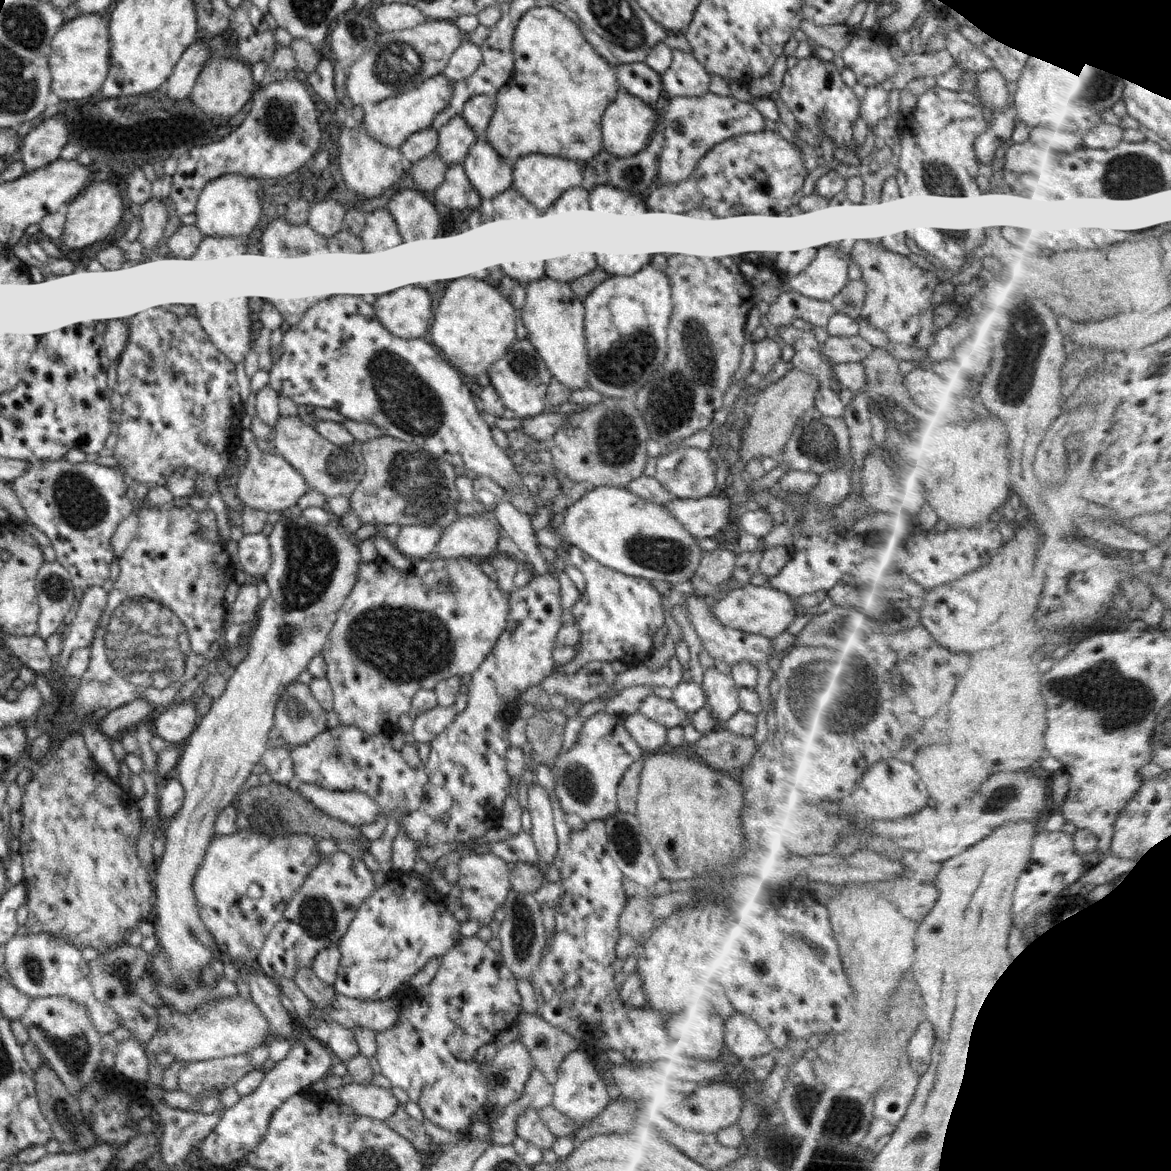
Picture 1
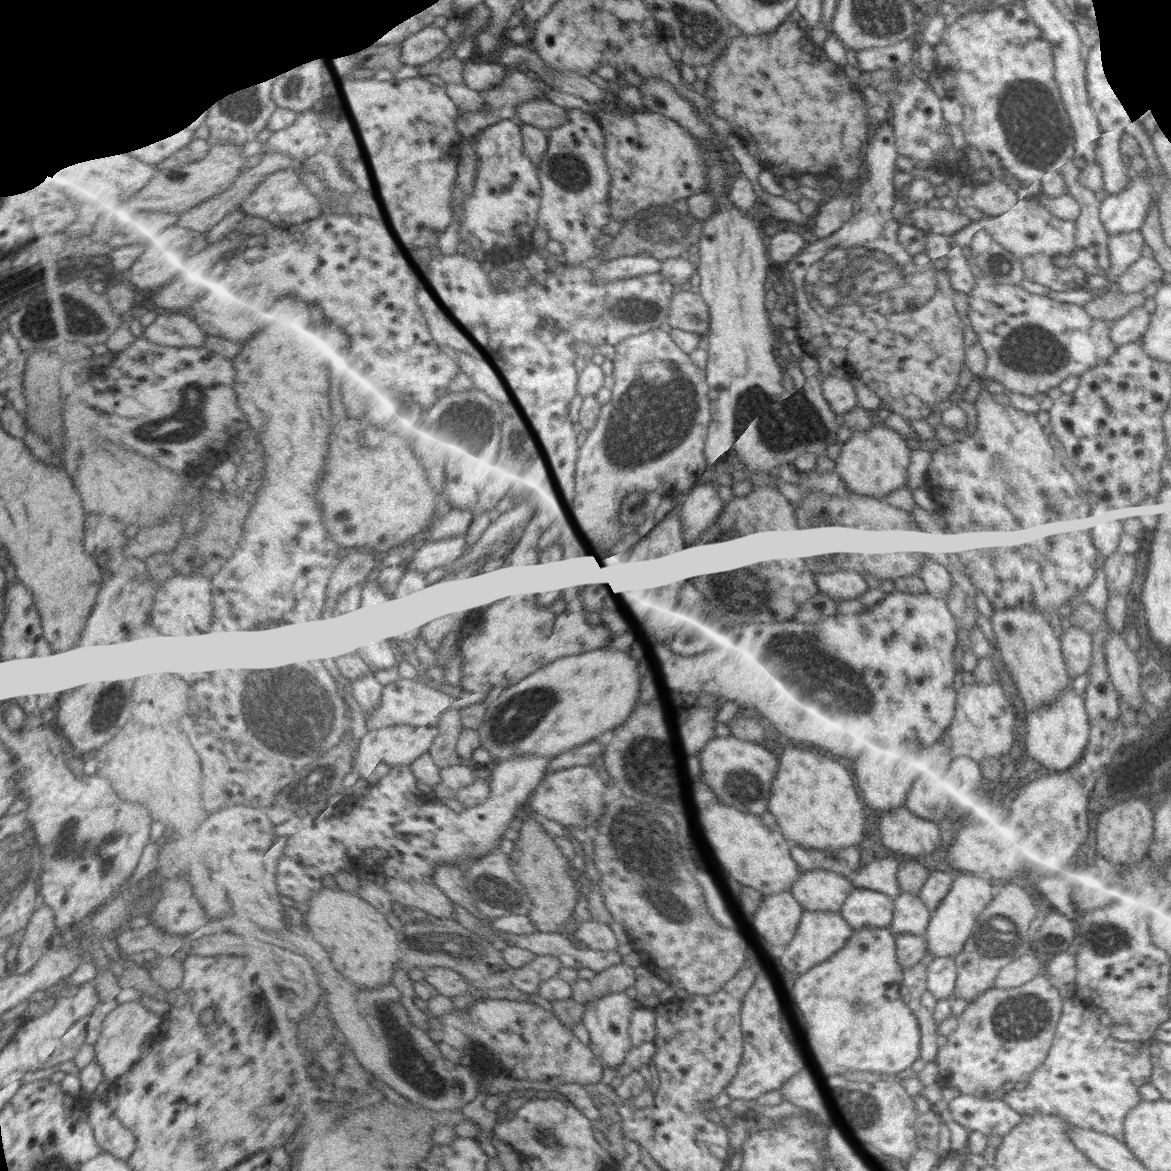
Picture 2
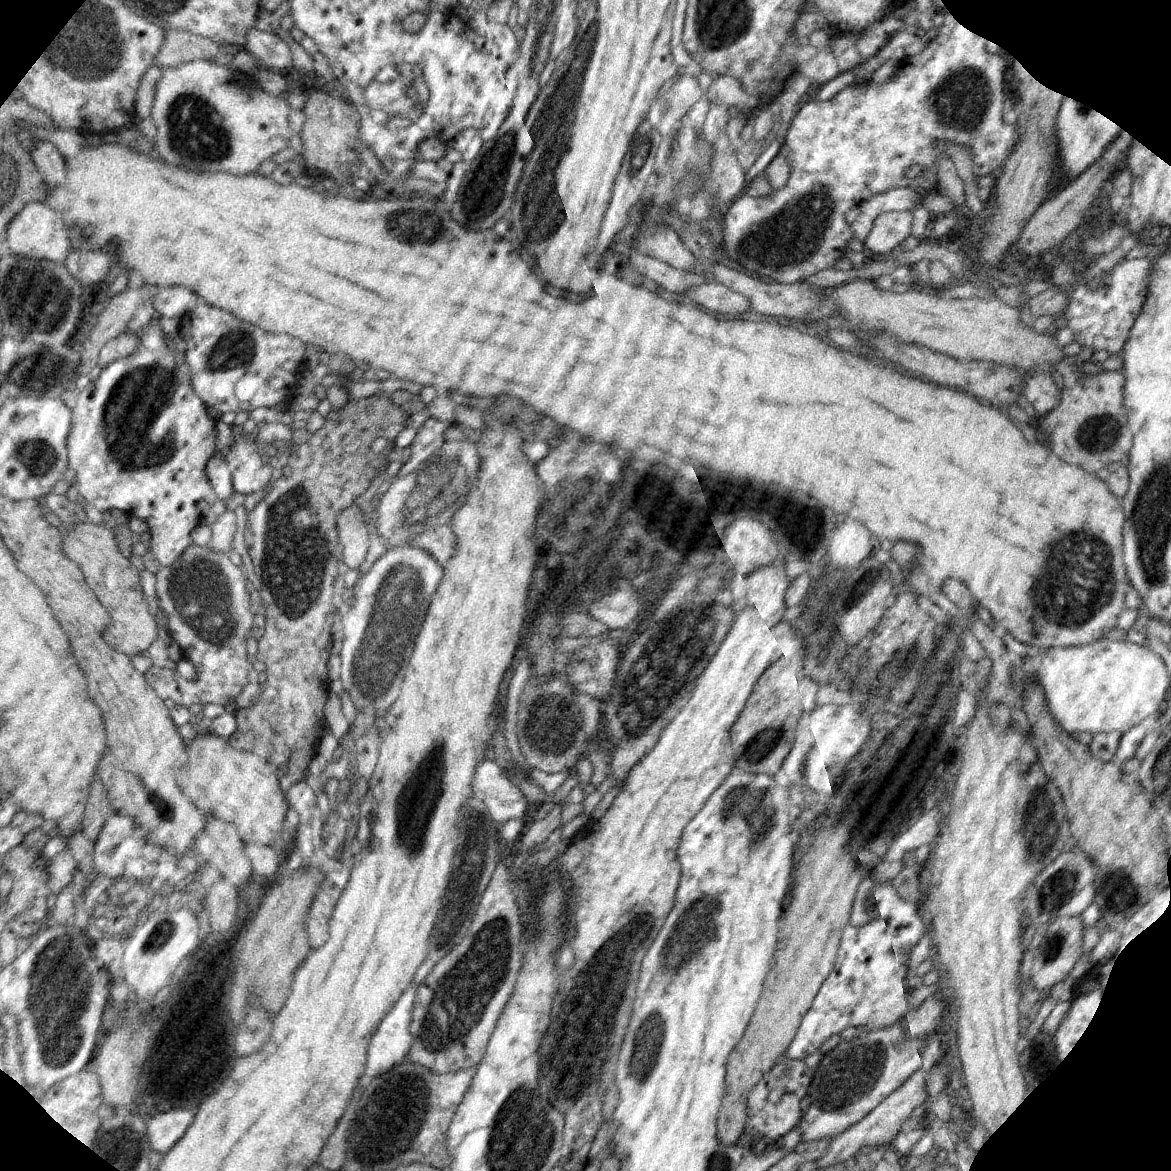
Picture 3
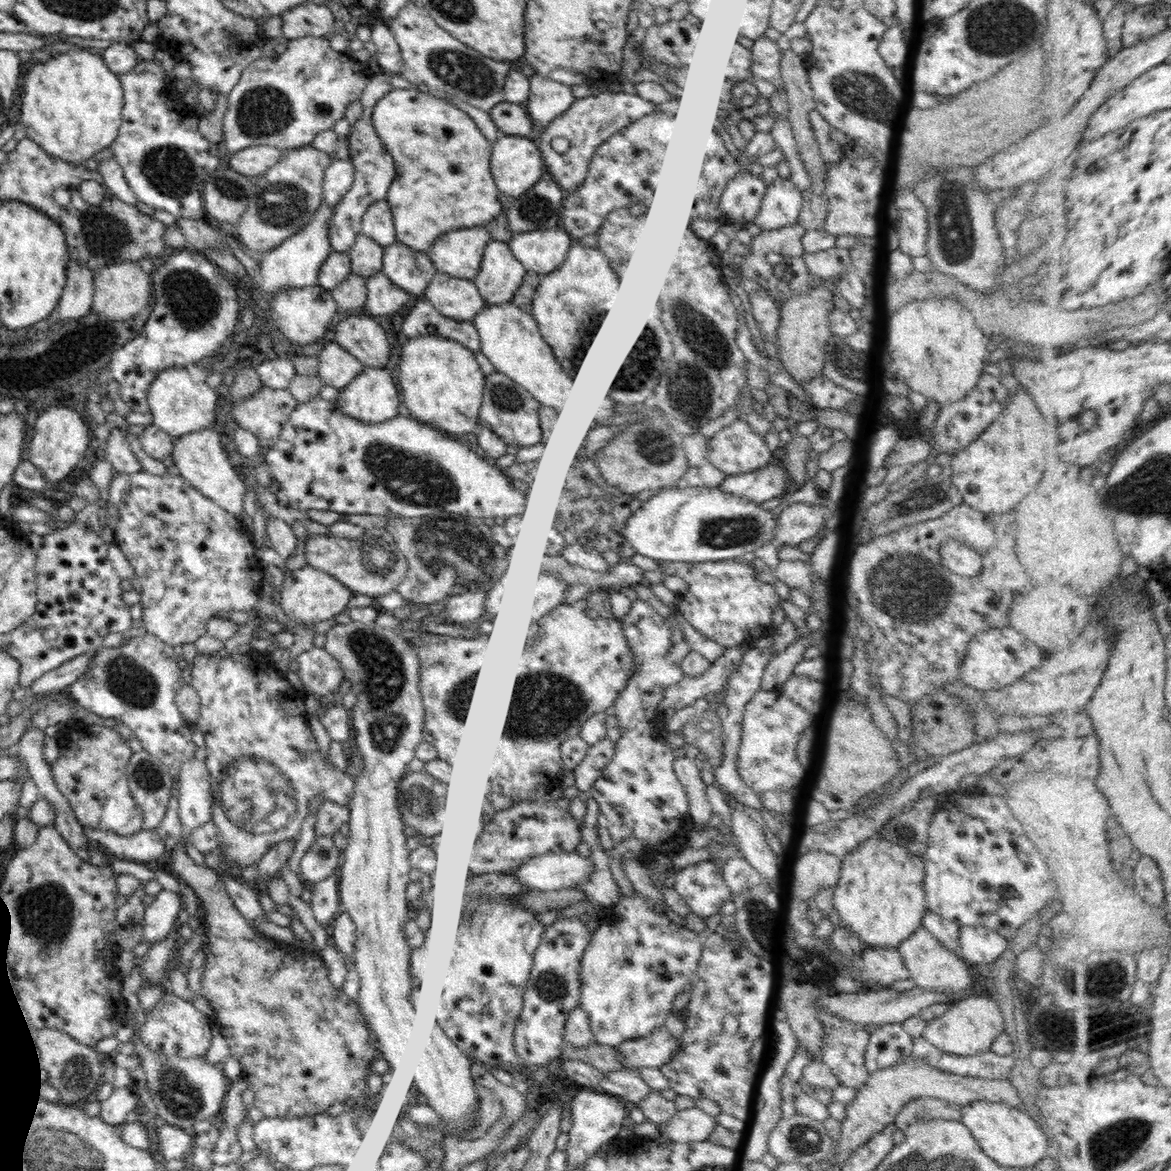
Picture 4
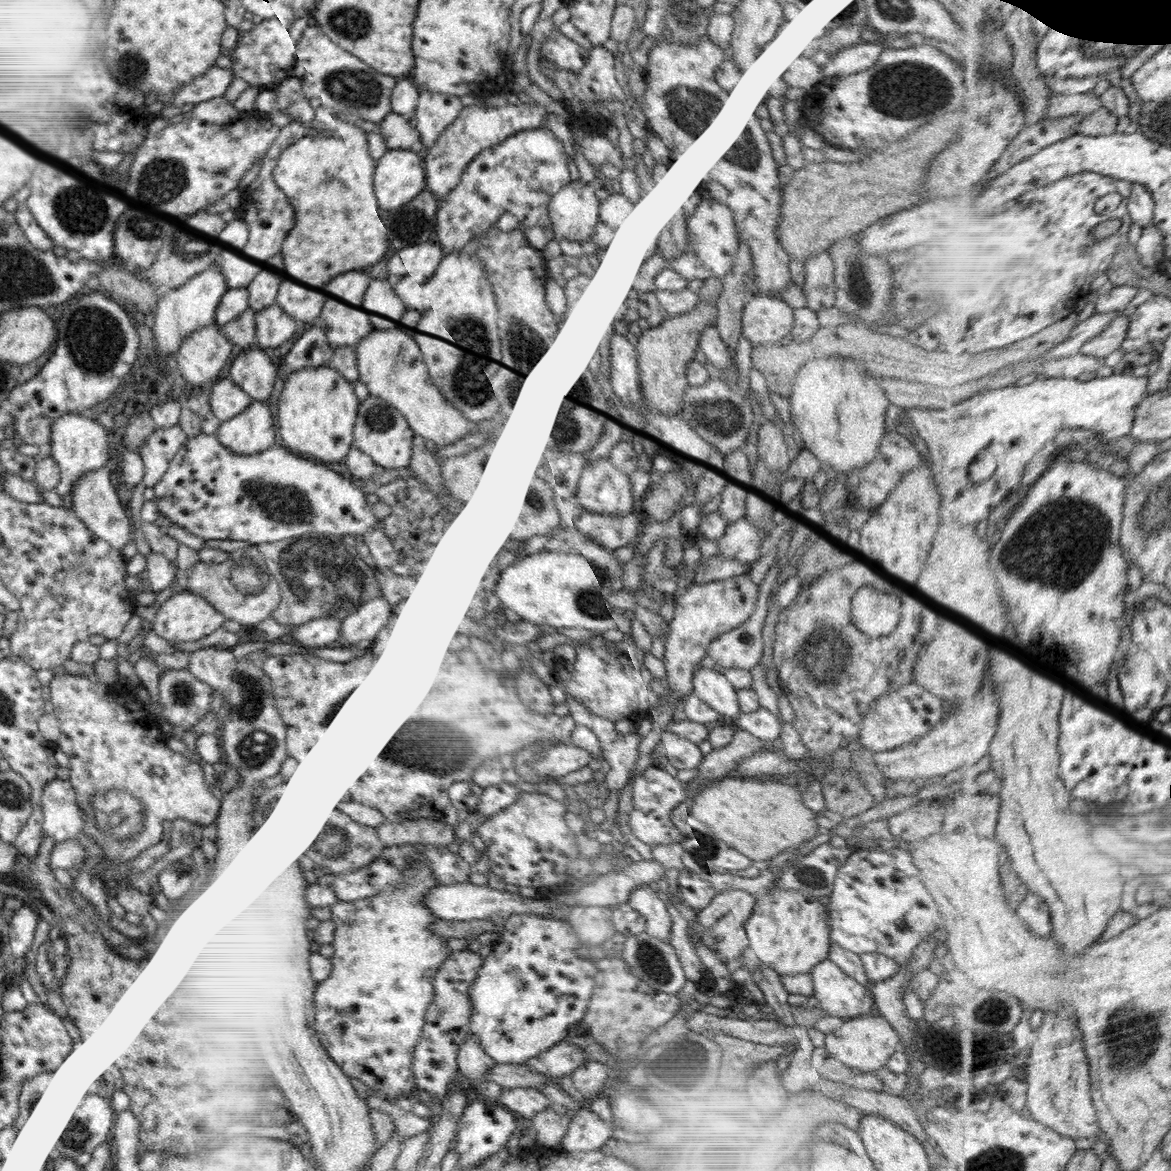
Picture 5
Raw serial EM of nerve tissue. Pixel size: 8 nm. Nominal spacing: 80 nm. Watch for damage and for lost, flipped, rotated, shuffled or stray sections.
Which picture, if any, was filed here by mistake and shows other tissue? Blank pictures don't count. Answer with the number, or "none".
3

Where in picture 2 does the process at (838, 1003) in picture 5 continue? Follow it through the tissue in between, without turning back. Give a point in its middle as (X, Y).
(226, 309)

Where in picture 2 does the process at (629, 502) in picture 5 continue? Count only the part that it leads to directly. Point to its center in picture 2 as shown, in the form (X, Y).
(567, 797)

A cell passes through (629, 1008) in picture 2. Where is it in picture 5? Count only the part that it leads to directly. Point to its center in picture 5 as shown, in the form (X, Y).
(616, 213)

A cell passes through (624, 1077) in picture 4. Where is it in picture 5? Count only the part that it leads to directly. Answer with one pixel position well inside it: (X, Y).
(530, 1102)

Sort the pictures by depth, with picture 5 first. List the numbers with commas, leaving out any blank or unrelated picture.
5, 4, 1, 2

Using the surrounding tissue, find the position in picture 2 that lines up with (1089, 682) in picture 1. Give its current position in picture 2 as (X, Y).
(106, 845)

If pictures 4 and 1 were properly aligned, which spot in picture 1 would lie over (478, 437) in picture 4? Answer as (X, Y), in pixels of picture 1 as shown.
(481, 387)

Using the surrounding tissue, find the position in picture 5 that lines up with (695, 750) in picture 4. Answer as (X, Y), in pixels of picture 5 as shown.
(587, 810)

